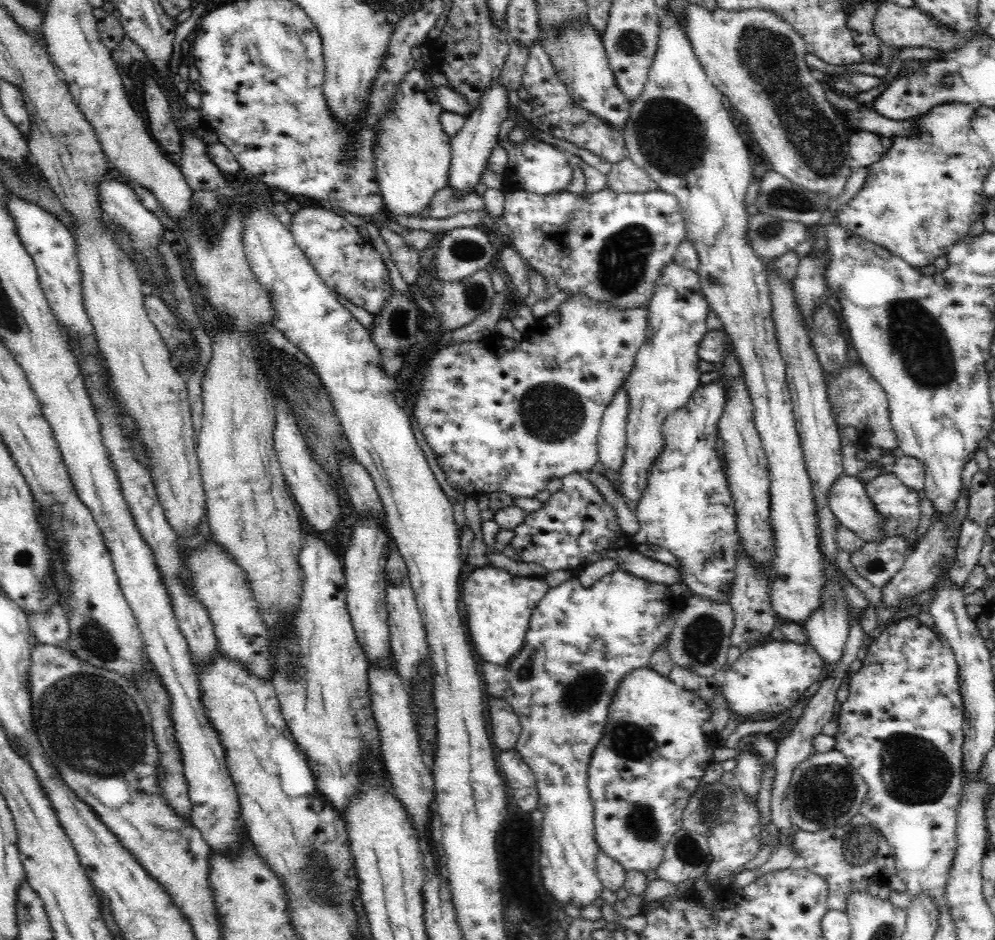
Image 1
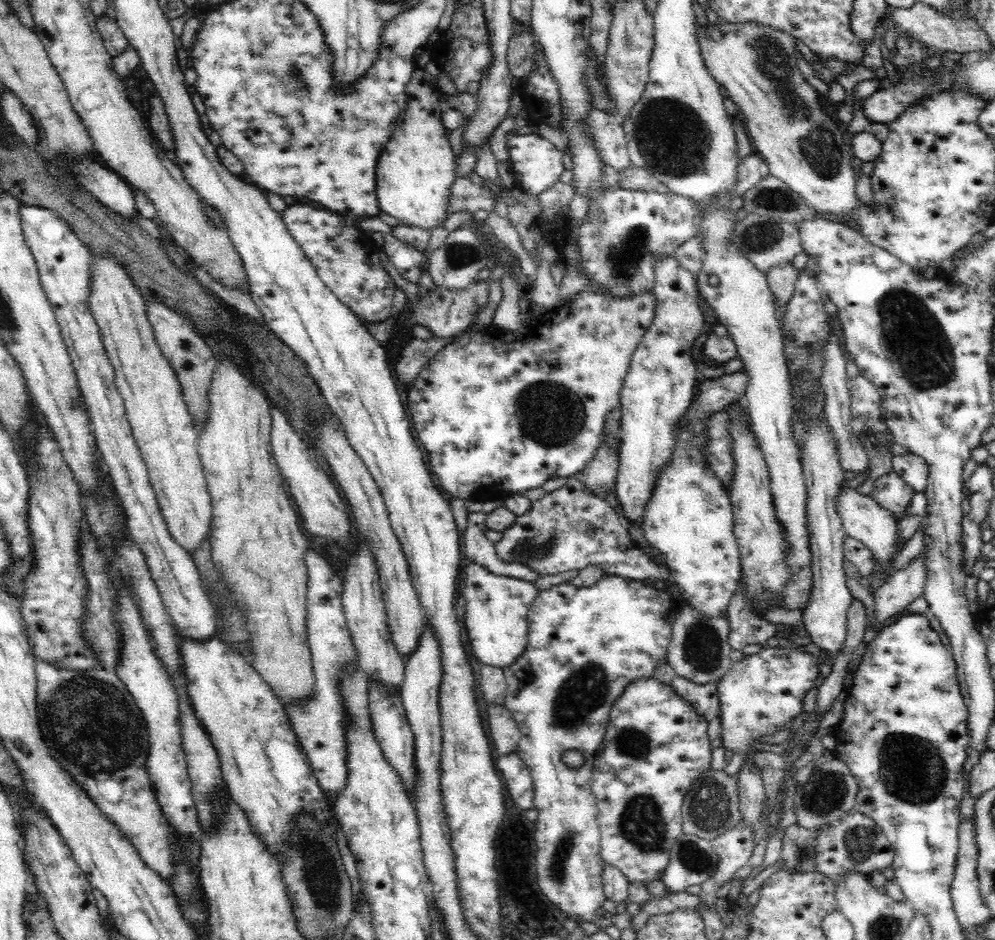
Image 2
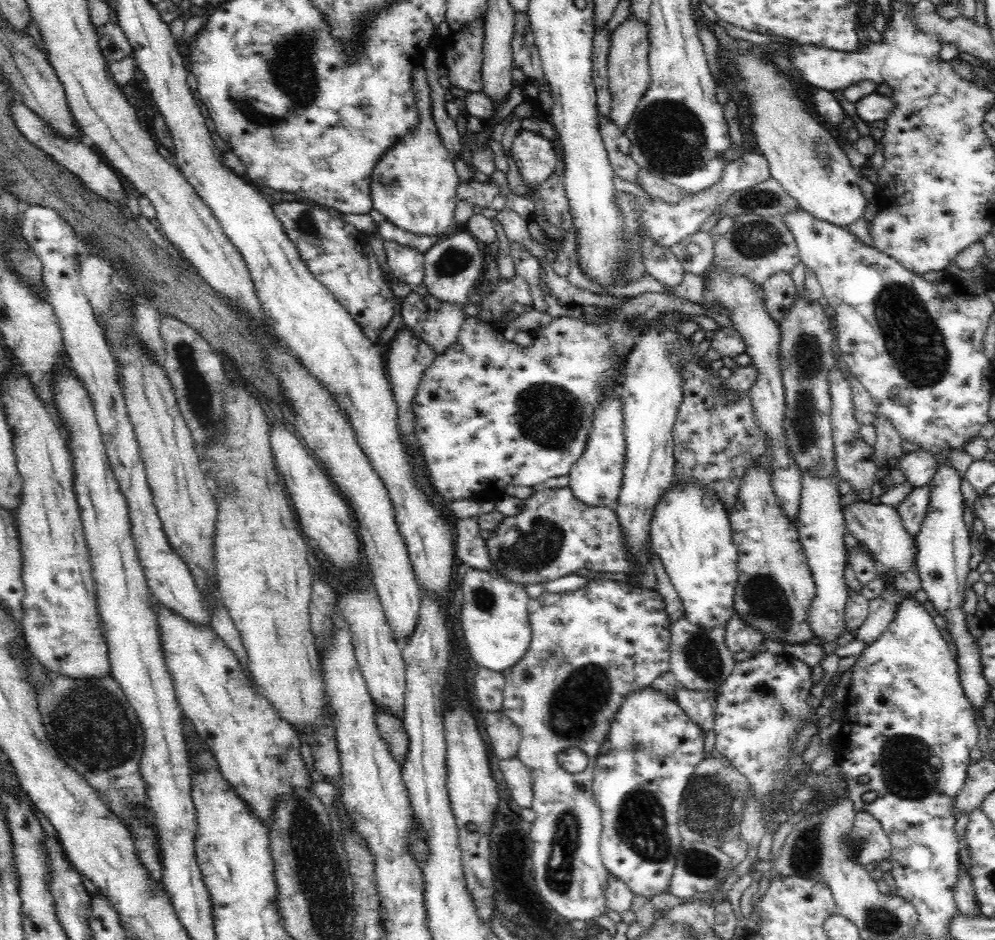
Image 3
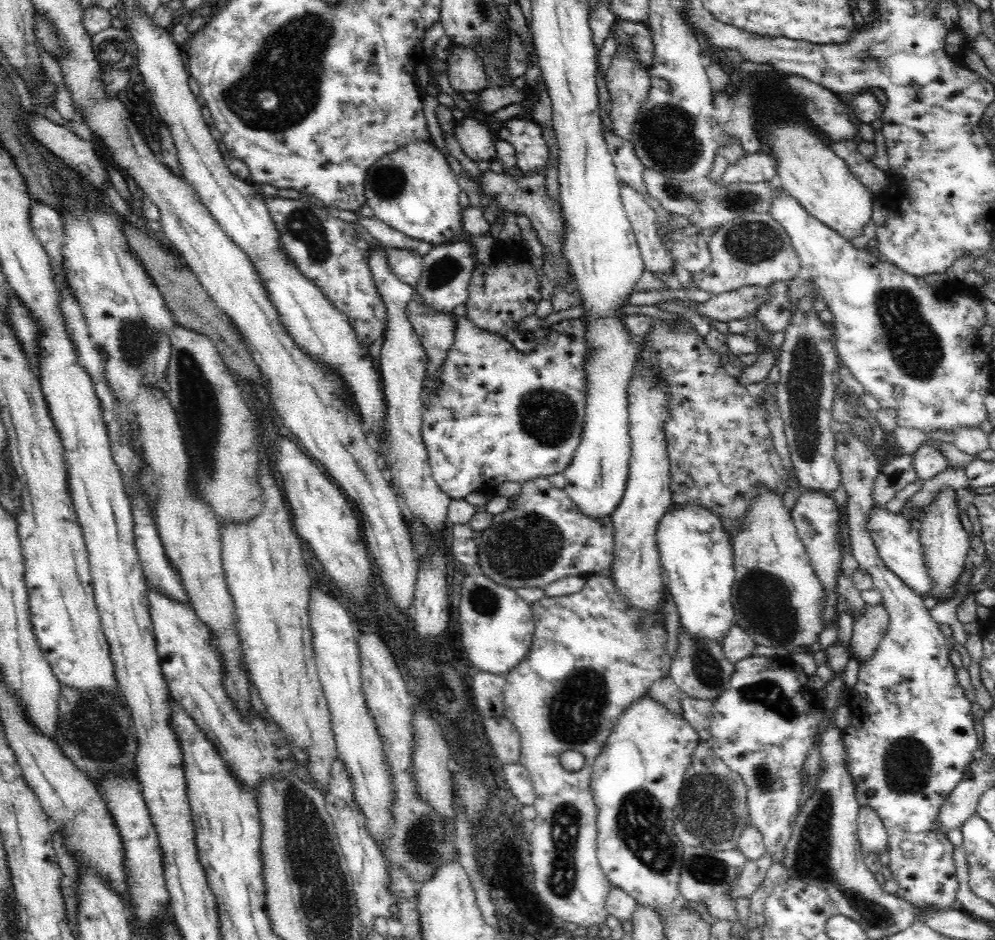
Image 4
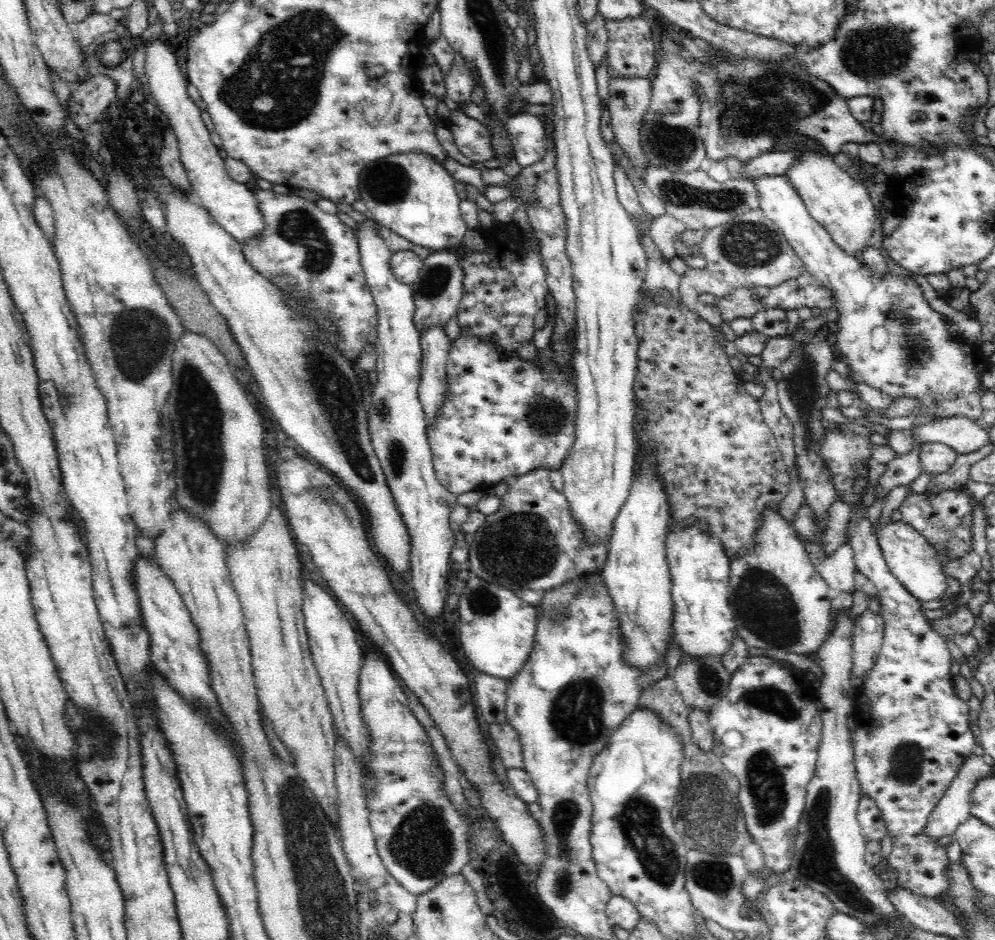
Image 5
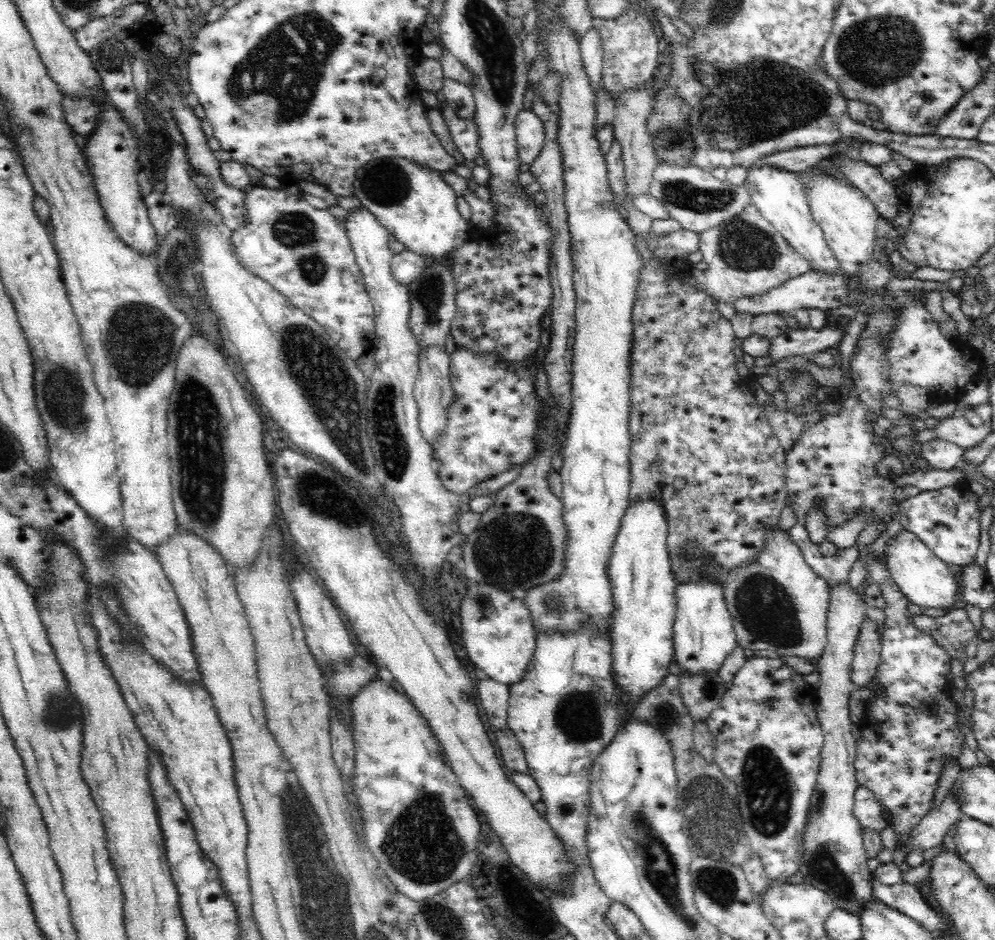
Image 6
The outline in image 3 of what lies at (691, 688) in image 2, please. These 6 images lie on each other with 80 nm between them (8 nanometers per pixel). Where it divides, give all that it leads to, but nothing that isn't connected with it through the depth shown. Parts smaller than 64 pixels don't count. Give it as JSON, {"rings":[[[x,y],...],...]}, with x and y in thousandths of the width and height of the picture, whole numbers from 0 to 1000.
{"rings":[[[681,728],[678,734],[678,746],[685,752],[689,762],[706,776],[706,779],[717,777],[719,736],[696,735]]]}

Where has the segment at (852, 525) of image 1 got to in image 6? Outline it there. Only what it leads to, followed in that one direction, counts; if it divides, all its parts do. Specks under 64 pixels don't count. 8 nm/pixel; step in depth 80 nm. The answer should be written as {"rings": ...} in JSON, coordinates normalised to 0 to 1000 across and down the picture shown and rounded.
{"rings":[[[909,563],[903,571],[894,572],[891,578],[891,605],[913,640],[917,640],[926,648],[945,648],[953,652],[963,649],[959,647],[959,643],[965,636],[963,634],[964,621],[954,601],[937,588],[937,585],[933,584],[923,571]]]}

